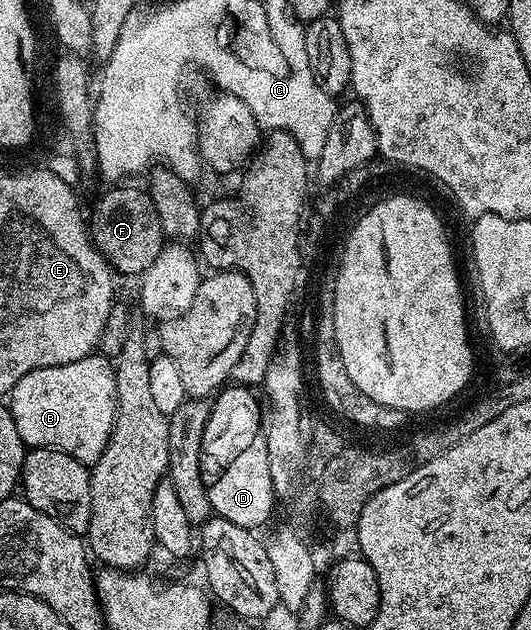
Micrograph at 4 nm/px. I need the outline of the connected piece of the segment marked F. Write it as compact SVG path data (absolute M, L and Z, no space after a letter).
M126 186L107 187L110 189L95 202L94 209L88 212L88 231L91 242L115 273L138 278L156 262L164 237L149 191L122 187Z

